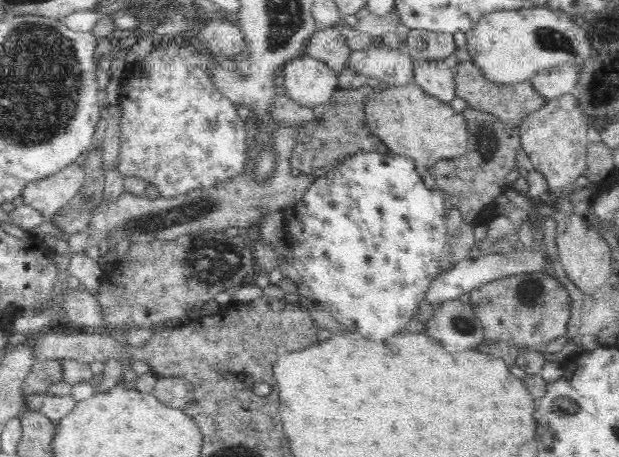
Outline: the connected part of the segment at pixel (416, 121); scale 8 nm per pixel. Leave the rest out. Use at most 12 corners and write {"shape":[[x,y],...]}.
{"shape":[[413,83],[364,108],[371,133],[427,169],[469,150],[462,114]]}

